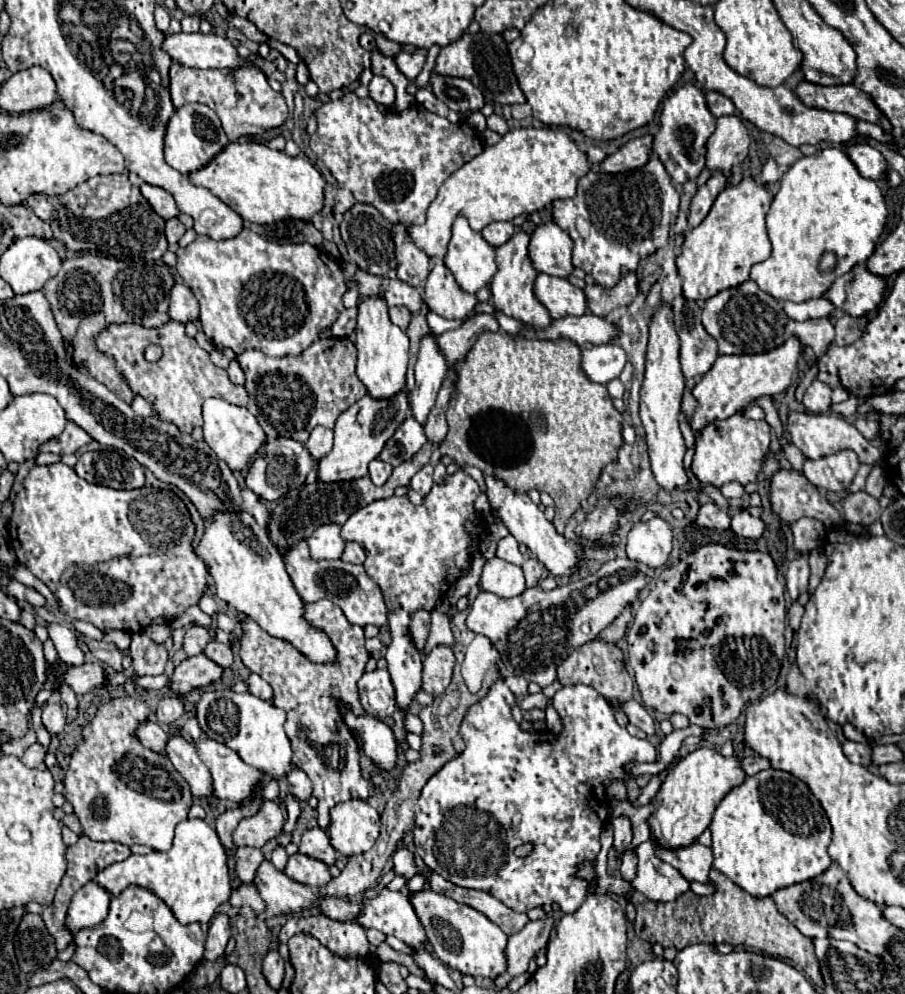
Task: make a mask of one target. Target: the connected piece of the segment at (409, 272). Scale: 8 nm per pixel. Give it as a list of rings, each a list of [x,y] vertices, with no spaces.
[[[397,225],[393,229],[395,235],[395,255],[397,255],[397,277],[411,285],[419,287],[429,275],[429,257],[405,235],[405,225]]]

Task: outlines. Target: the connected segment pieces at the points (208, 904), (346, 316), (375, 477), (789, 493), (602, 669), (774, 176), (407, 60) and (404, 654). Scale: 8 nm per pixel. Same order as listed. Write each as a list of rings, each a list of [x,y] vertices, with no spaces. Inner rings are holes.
[[[185,819],[175,829],[173,847],[165,853],[153,851],[149,855],[129,855],[125,861],[111,863],[101,869],[93,881],[103,887],[109,895],[117,897],[125,887],[139,885],[149,889],[173,911],[179,923],[209,923],[215,909],[225,903],[231,895],[229,873],[227,873],[227,853],[221,845],[215,829],[203,819]]]
[[[345,309],[333,323],[331,333],[335,337],[349,337],[355,331],[355,323],[357,323],[357,309]]]
[[[375,459],[369,463],[369,477],[377,487],[381,487],[389,479],[391,471],[393,471],[393,467],[389,467],[389,463],[385,463],[385,461]]]
[[[779,469],[769,479],[771,509],[777,519],[791,527],[795,519],[811,517],[819,521],[837,521],[839,511],[825,499],[807,477],[795,469]]]
[[[597,639],[581,645],[577,651],[573,651],[559,665],[557,679],[559,679],[561,685],[577,685],[577,683],[591,685],[607,701],[613,701],[613,699],[631,699],[631,691],[633,691],[633,679],[625,671],[621,649],[617,645],[609,645],[609,643],[603,643],[603,641],[597,641]]]
[[[767,157],[765,165],[763,165],[763,173],[761,173],[761,183],[771,185],[771,183],[775,183],[779,177],[781,177],[781,175],[779,175],[779,171],[777,171],[777,163],[775,163],[771,157]]]
[[[417,49],[415,53],[401,51],[395,55],[395,65],[409,81],[413,81],[421,73],[421,67],[425,65],[425,57],[427,57],[425,49]]]
[[[397,609],[395,613],[389,613],[391,643],[385,653],[385,659],[389,663],[387,671],[391,675],[391,681],[397,693],[395,701],[397,701],[397,707],[403,711],[409,709],[411,701],[421,689],[421,671],[423,671],[421,655],[413,647],[413,641],[407,631],[409,619],[411,619],[409,613],[401,609]]]

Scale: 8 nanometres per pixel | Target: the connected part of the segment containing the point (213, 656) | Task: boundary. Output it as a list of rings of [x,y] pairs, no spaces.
[[[209,641],[209,645],[205,647],[203,651],[211,661],[215,661],[219,667],[227,669],[231,663],[233,663],[233,653],[231,653],[231,647],[229,645],[223,645],[219,641]]]

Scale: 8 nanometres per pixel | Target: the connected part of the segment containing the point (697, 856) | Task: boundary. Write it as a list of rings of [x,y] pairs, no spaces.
[[[651,837],[651,843],[655,847],[655,853],[661,861],[673,865],[687,881],[699,881],[699,883],[707,883],[709,881],[709,871],[711,871],[711,863],[713,863],[713,855],[709,847],[703,847],[701,843],[693,841],[687,847],[679,847],[679,849],[665,849],[661,845],[657,845],[657,841]]]

